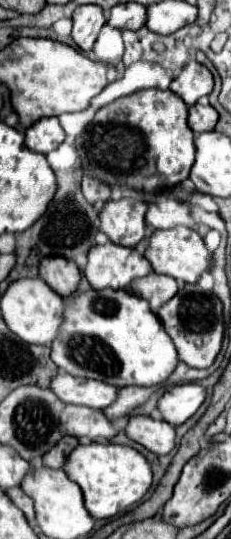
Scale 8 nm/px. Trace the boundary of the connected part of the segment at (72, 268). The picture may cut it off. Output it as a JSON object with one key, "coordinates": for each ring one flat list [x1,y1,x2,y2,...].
{"coordinates":[[45,258,39,266,39,274,63,298,79,290,81,272,75,262,67,262,67,258]]}

